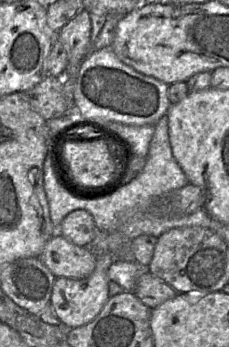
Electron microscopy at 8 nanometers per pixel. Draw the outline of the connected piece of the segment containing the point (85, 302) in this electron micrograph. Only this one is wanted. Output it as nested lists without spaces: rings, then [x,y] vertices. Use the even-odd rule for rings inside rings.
[[[110,254],[96,255],[96,266],[91,275],[84,279],[72,279],[66,277],[56,278],[50,303],[55,315],[61,325],[67,329],[74,329],[90,323],[100,313],[109,296],[108,269],[114,262],[114,257]]]

